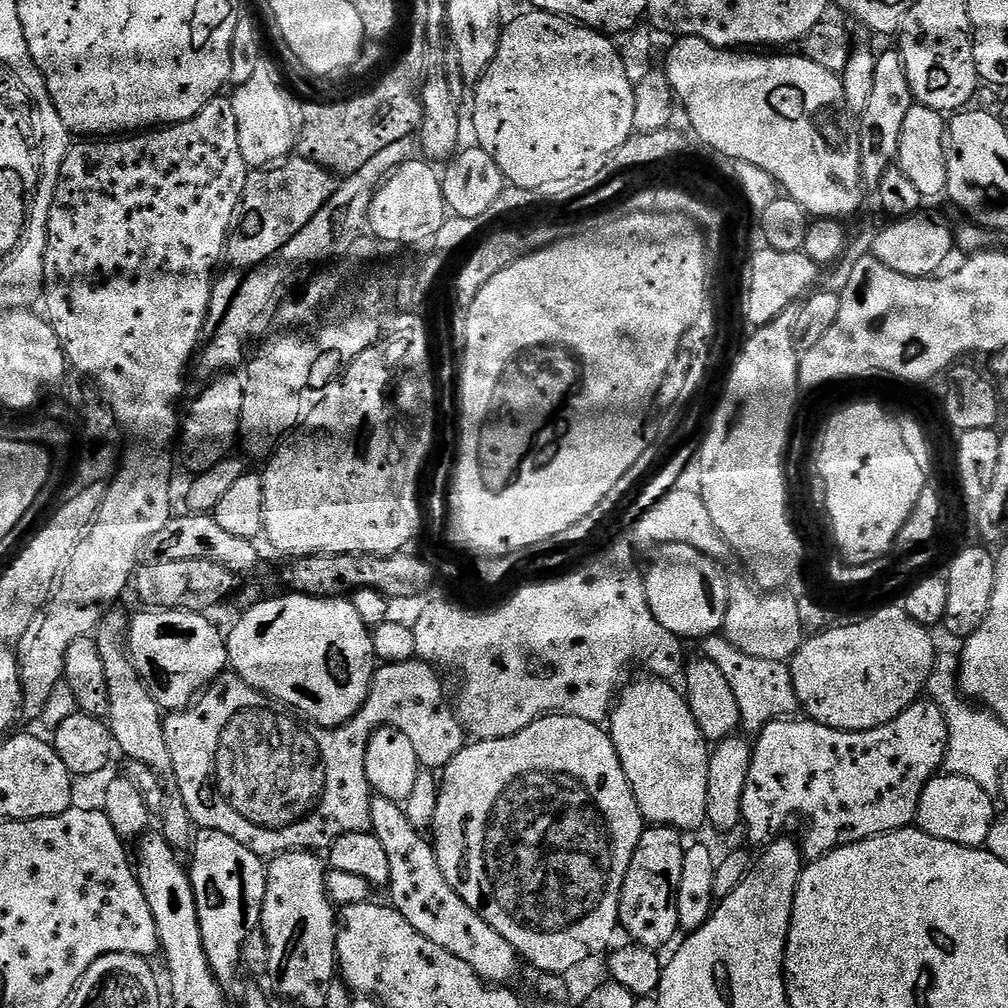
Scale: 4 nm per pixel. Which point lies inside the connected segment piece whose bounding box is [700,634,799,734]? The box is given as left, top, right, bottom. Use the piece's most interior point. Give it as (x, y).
(764, 689)

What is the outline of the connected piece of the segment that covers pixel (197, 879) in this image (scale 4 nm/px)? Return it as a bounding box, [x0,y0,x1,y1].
[190,828,266,986]

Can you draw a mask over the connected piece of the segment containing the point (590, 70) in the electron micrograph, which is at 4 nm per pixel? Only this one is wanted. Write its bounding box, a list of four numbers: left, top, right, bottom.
[472,10,636,188]

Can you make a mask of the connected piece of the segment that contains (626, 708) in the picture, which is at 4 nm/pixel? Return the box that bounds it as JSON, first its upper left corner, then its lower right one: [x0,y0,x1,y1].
[610,679,709,830]

